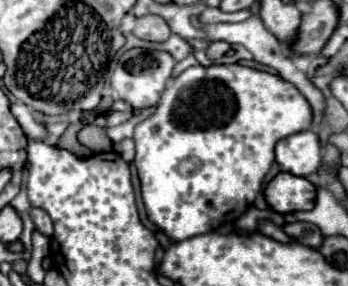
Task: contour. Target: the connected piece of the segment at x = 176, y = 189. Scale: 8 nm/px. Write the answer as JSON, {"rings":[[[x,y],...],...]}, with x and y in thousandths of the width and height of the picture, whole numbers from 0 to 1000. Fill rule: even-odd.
{"rings":[[[670,220],[670,227],[601,227],[601,234],[560,227],[560,234],[543,234],[509,276],[497,276],[491,304],[474,311],[474,325],[463,332],[463,353],[451,367],[451,388],[428,416],[405,423],[388,444],[388,479],[382,479],[382,493],[388,493],[388,556],[382,556],[382,570],[388,570],[394,605],[399,605],[405,682],[411,682],[411,710],[417,710],[428,773],[440,773],[491,843],[526,843],[526,836],[612,808],[641,780],[670,780],[675,766],[687,766],[727,717],[727,703],[733,703],[733,689],[739,689],[739,675],[750,661],[750,640],[756,640],[756,626],[761,626],[761,612],[767,612],[767,598],[773,598],[773,584],[784,570],[784,514],[790,514],[790,500],[802,486],[813,486],[813,479],[830,479],[842,465],[888,451],[888,437],[894,437],[894,374],[888,374],[888,360],[876,353],[876,339],[836,290],[813,283],[802,262],[716,241],[716,234],[698,234],[698,227],[681,227],[681,220]],[[537,311],[555,311],[560,339],[555,339],[549,360],[520,360],[514,339]]]}

